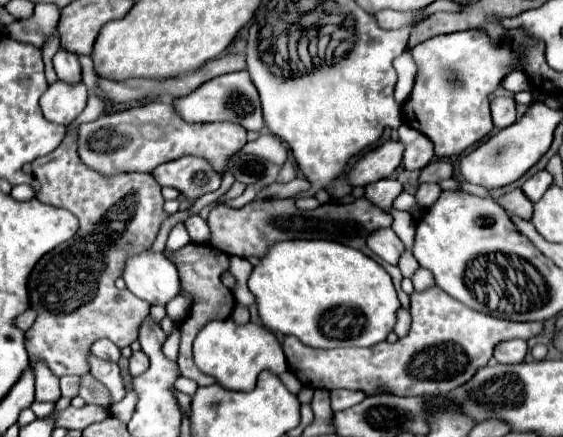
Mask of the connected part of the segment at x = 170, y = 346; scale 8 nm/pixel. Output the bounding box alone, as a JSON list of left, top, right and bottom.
[164,319,182,359]

